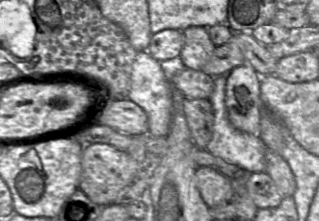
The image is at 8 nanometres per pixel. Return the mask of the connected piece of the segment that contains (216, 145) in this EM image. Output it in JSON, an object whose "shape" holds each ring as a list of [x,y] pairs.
{"shape":[[[222,74],[214,78],[214,90],[208,99],[212,105],[214,113],[213,136],[208,143],[206,150],[216,157],[241,167],[247,173],[265,172],[265,154],[268,149],[259,135],[249,134],[236,129],[228,119],[225,105],[225,85],[227,74]]]}

